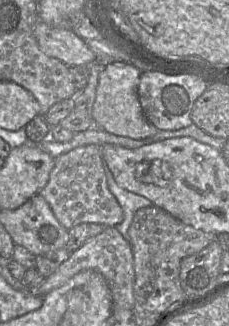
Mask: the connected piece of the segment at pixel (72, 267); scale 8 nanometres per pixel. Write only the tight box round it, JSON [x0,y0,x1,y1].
[31,227,135,310]

